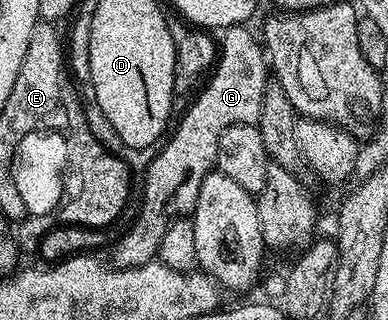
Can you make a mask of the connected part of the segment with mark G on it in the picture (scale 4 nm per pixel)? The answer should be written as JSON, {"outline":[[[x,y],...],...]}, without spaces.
{"outline":[[[236,26],[222,33],[221,51],[209,79],[202,85],[198,95],[190,101],[191,109],[180,118],[179,129],[175,133],[170,133],[171,141],[169,136],[166,143],[158,149],[160,152],[152,158],[151,165],[147,168],[147,181],[143,184],[143,205],[139,208],[139,217],[129,224],[123,237],[113,246],[114,263],[118,267],[136,268],[142,264],[152,263],[158,257],[161,238],[165,238],[165,230],[171,221],[194,213],[201,182],[207,177],[208,172],[216,167],[217,142],[221,142],[221,134],[225,134],[225,130],[234,124],[258,125],[261,102],[269,83],[269,61],[265,55],[264,45],[257,39],[256,33],[254,36],[249,29],[247,26]]]}

